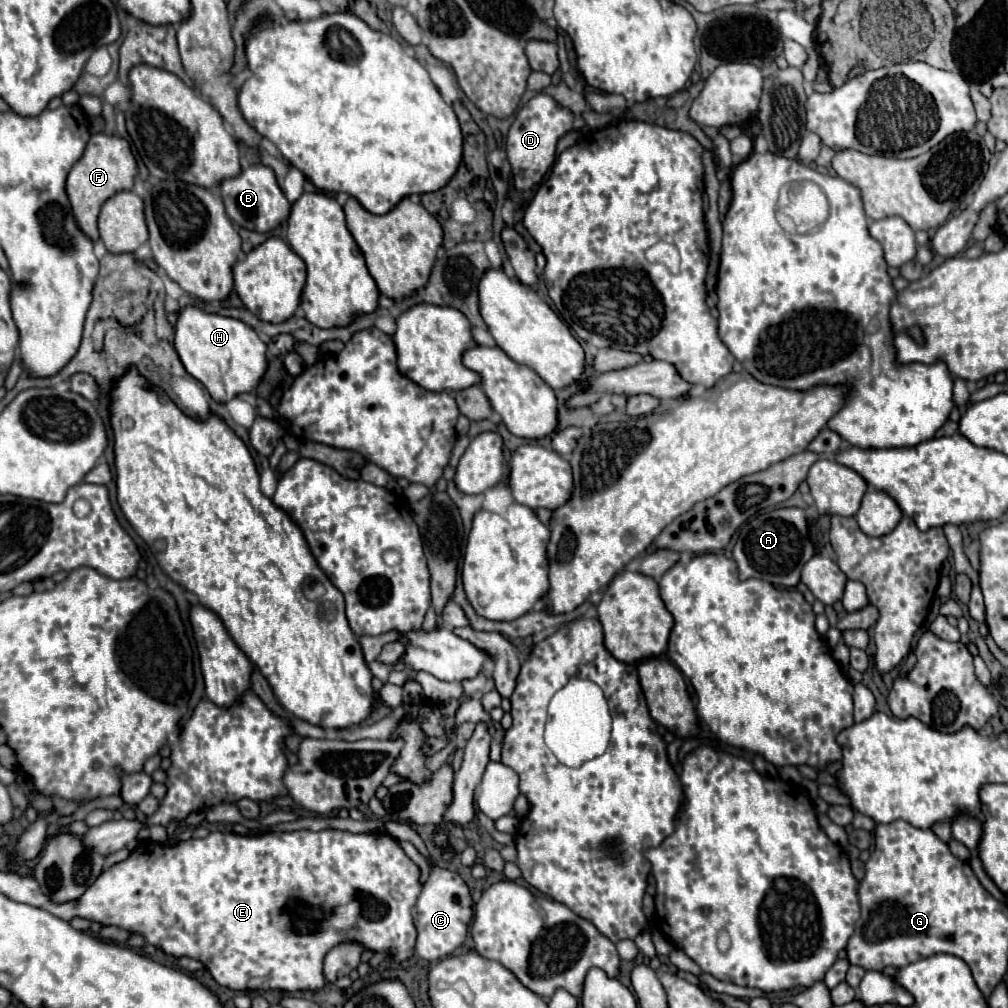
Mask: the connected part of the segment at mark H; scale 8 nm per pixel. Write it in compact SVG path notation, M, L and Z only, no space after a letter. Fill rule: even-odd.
M199 307L181 309L175 325L175 349L189 375L201 381L217 403L227 403L241 393L253 391L267 371L267 345L239 319L205 313Z

